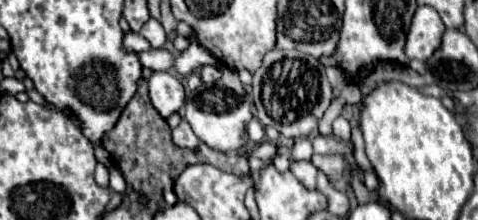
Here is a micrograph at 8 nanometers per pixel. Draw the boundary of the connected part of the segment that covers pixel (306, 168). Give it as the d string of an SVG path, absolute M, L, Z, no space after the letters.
M299 161L299 163L291 163L291 173L299 179L301 185L305 185L307 189L317 189L317 169L309 163L309 161Z

